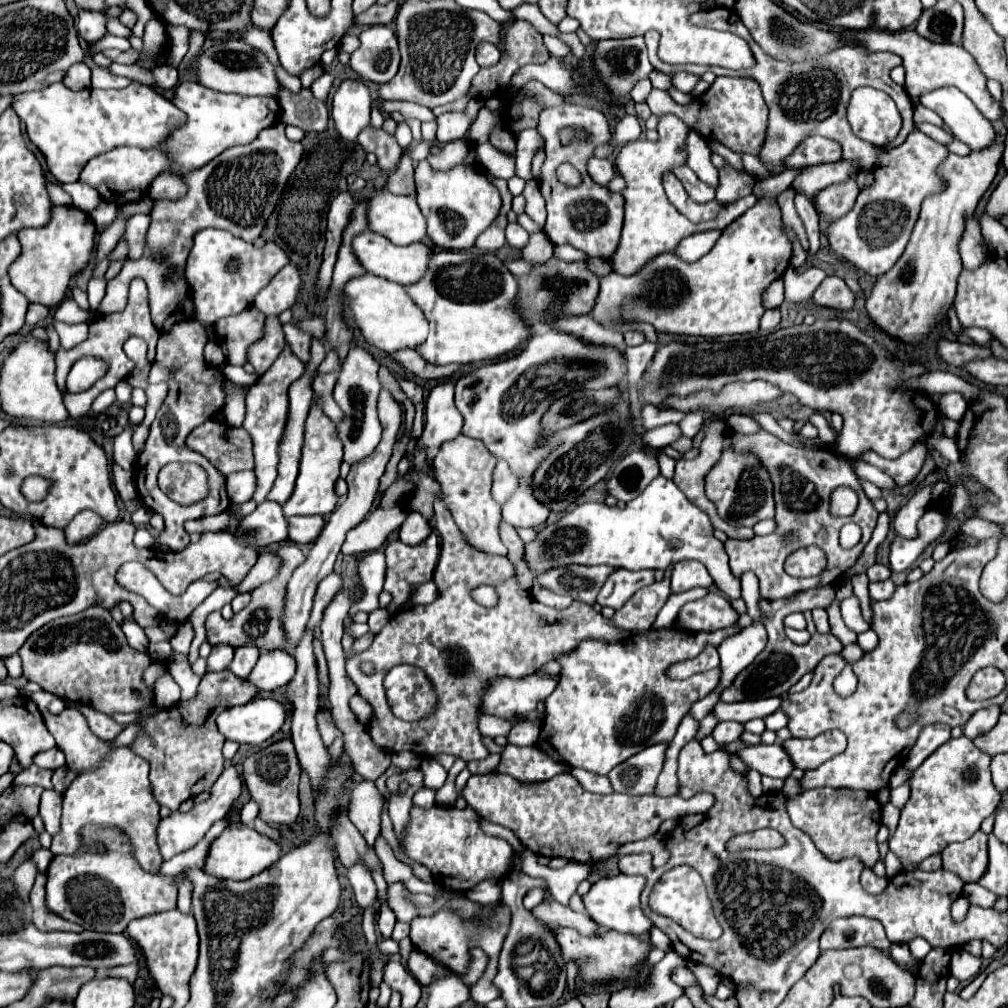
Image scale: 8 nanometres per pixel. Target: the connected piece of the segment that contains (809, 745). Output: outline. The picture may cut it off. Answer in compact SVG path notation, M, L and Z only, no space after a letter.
M827 730L809 740L789 738L783 742L783 748L789 754L793 766L801 770L813 770L821 766L835 754L841 754L845 746L847 746L847 738L839 730Z

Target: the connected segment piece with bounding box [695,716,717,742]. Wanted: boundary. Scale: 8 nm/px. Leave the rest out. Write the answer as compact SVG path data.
M707 716L707 718L703 718L701 722L699 722L699 730L697 730L697 734L695 734L695 740L703 740L705 736L709 736L711 734L711 730L715 728L715 718L711 718L711 716Z

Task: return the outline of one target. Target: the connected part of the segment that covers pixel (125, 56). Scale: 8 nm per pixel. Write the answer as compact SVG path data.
M131 48L129 52L121 52L121 50L103 50L103 54L111 60L111 62L119 62L119 64L135 64L137 60L137 52Z

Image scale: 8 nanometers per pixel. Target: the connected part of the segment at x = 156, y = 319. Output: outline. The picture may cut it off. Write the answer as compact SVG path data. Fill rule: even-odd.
M285 124L265 128L251 144L235 146L213 158L201 170L193 170L183 176L187 194L177 200L153 200L151 226L147 230L147 244L139 260L125 260L121 272L107 282L107 294L99 306L99 314L121 312L127 306L129 284L133 278L143 278L148 288L148 301L153 314L153 324L161 336L165 336L175 324L193 318L195 304L189 302L191 290L183 278L185 260L191 252L193 238L199 230L221 228L233 236L253 242L269 214L273 212L287 178L295 170L303 156L301 142L291 142L285 136ZM167 320L175 322L167 322Z

